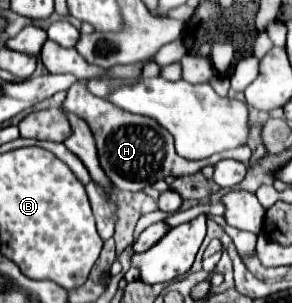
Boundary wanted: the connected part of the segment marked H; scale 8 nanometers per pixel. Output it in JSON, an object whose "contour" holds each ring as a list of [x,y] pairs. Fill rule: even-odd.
{"contour":[[[79,80],[67,90],[63,110],[79,114],[79,118],[83,118],[89,124],[89,128],[95,136],[95,142],[97,142],[101,168],[105,170],[109,180],[119,190],[129,190],[129,192],[143,190],[143,188],[155,184],[157,180],[161,180],[161,172],[163,172],[163,178],[167,178],[167,176],[177,178],[177,176],[197,174],[203,166],[215,164],[223,158],[233,158],[233,160],[241,160],[241,162],[249,162],[249,158],[251,158],[249,146],[241,146],[239,150],[227,150],[221,156],[211,156],[205,160],[181,158],[175,152],[173,136],[167,130],[163,130],[159,126],[159,122],[155,122],[153,118],[147,118],[147,116],[131,114],[127,110],[119,110],[117,106],[109,106],[107,100],[97,98],[87,90],[87,80]],[[161,134],[163,134],[163,138],[161,138]]]}

